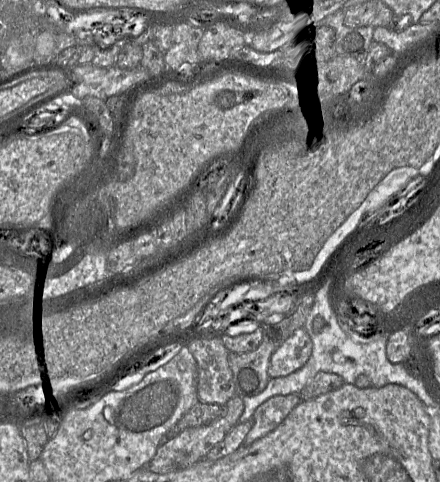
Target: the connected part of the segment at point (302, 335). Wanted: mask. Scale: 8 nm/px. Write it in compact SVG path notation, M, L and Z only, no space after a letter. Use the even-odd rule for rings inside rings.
M304 327L298 328L271 356L268 368L270 379L287 376L302 368L311 356L312 346Z

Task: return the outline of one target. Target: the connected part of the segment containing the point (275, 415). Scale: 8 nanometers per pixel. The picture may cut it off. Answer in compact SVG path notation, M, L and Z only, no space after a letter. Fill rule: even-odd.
M300 393L276 395L258 406L253 414L253 426L243 445L250 445L272 432L301 401Z

